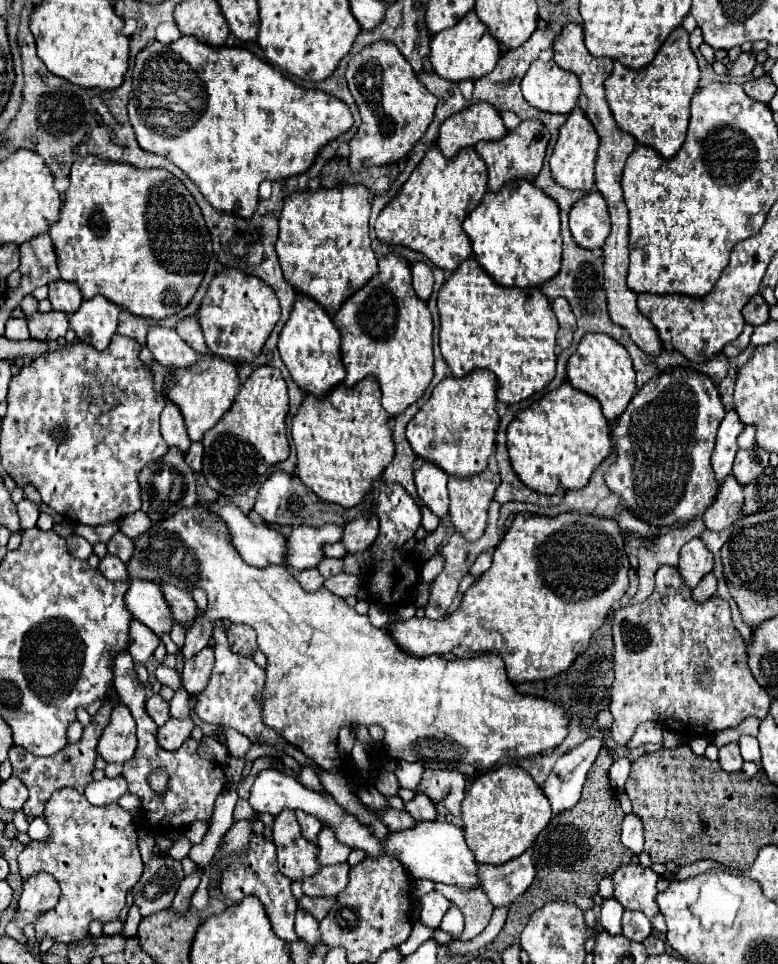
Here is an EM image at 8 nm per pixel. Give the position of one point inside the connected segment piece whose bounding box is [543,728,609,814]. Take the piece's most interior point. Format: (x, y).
(563, 788)

